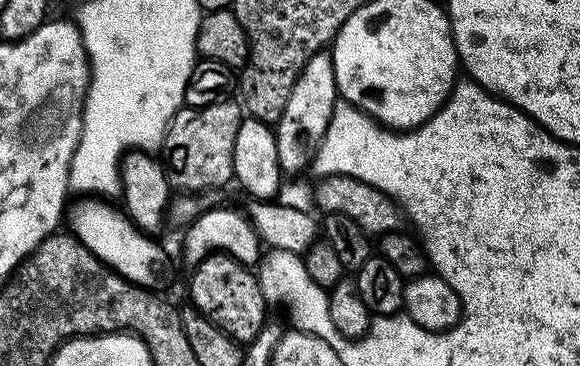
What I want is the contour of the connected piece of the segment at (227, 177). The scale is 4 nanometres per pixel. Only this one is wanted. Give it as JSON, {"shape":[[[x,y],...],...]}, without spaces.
{"shape":[[[234,100],[208,104],[204,108],[186,106],[179,110],[170,121],[164,143],[164,165],[171,183],[175,187],[182,186],[178,188],[186,192],[231,185],[234,177],[232,148],[236,148],[236,132],[240,132],[243,117],[243,107]]]}

